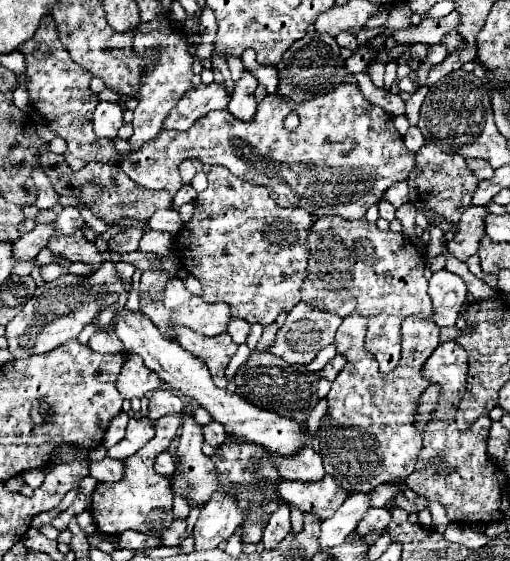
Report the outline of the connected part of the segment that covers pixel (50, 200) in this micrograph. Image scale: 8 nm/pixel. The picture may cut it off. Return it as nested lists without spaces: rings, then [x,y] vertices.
[[[37,168],[37,170],[33,172],[33,180],[35,180],[35,186],[37,186],[37,190],[39,190],[37,204],[35,204],[39,210],[49,210],[49,208],[53,208],[55,204],[59,204],[59,196],[57,196],[57,192],[53,190],[53,186],[51,186],[47,174],[45,174],[41,168]]]

